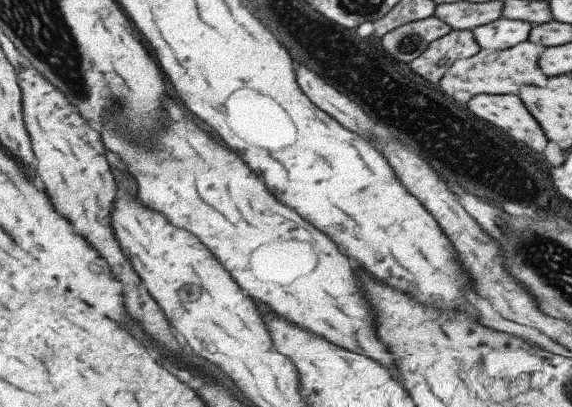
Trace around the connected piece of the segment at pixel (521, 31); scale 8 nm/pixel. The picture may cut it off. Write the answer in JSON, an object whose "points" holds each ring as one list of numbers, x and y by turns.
{"points":[[498,18,486,26,476,26,472,30,472,34,480,48,504,50,504,48,510,48,510,46,526,40,528,30,530,30,528,22]]}

